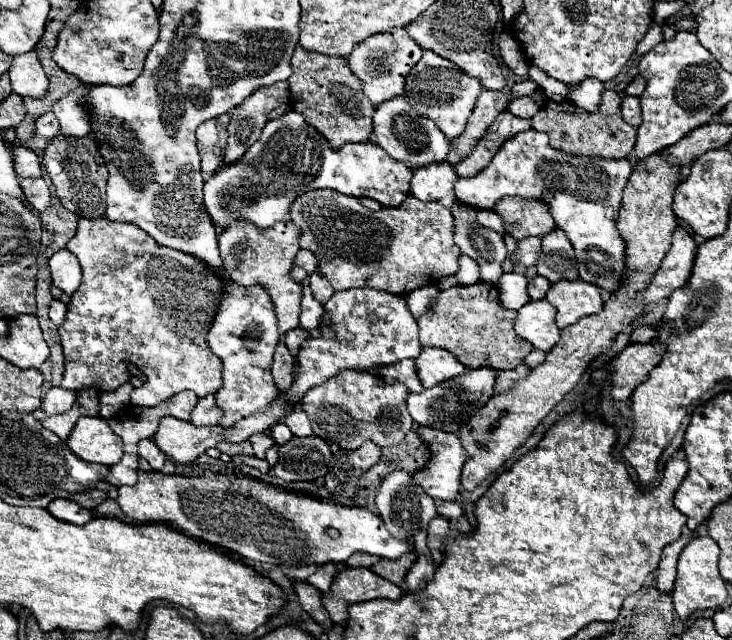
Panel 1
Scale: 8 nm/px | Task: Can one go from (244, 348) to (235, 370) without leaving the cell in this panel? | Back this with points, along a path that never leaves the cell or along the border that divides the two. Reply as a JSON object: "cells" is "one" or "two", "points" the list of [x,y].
{"cells":"one","points":[[240,359]]}

